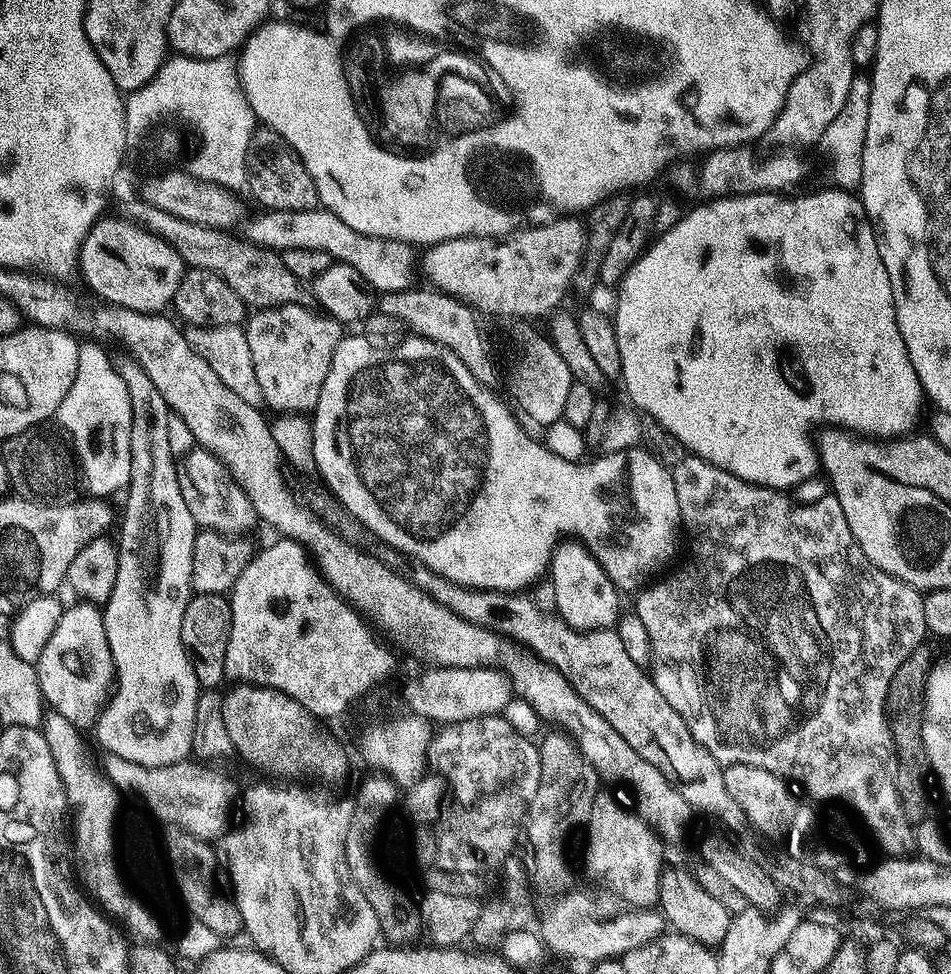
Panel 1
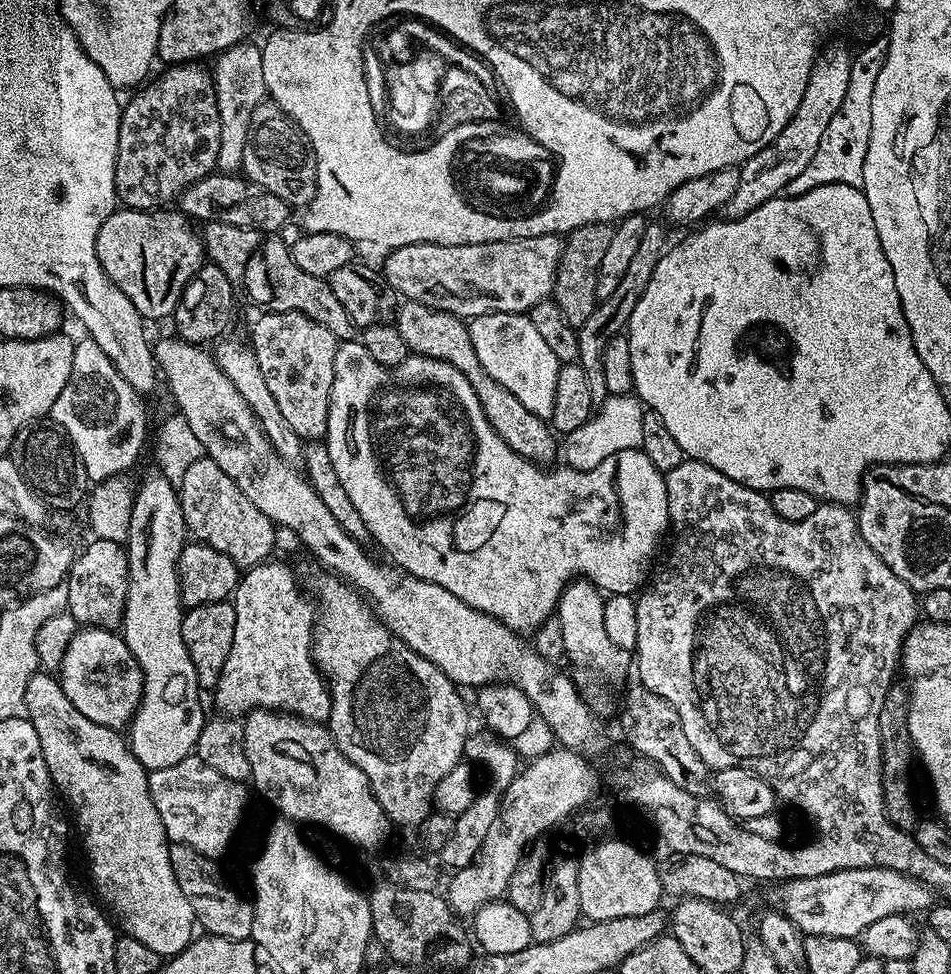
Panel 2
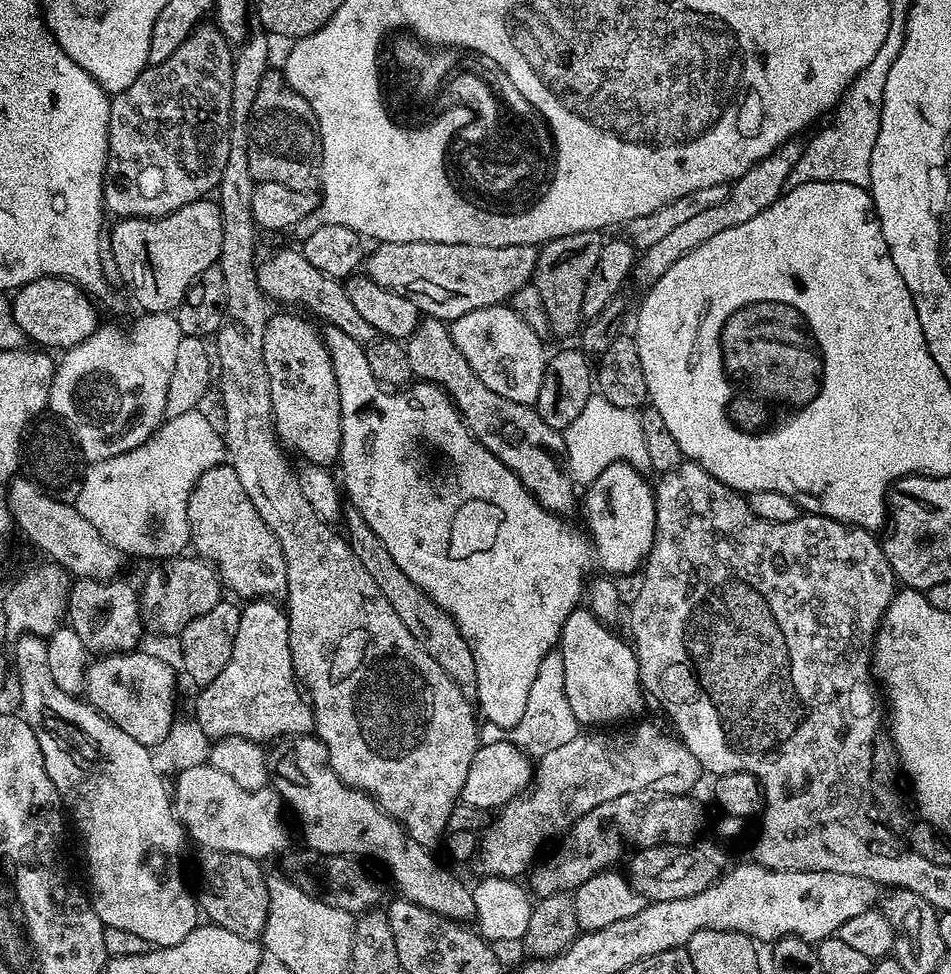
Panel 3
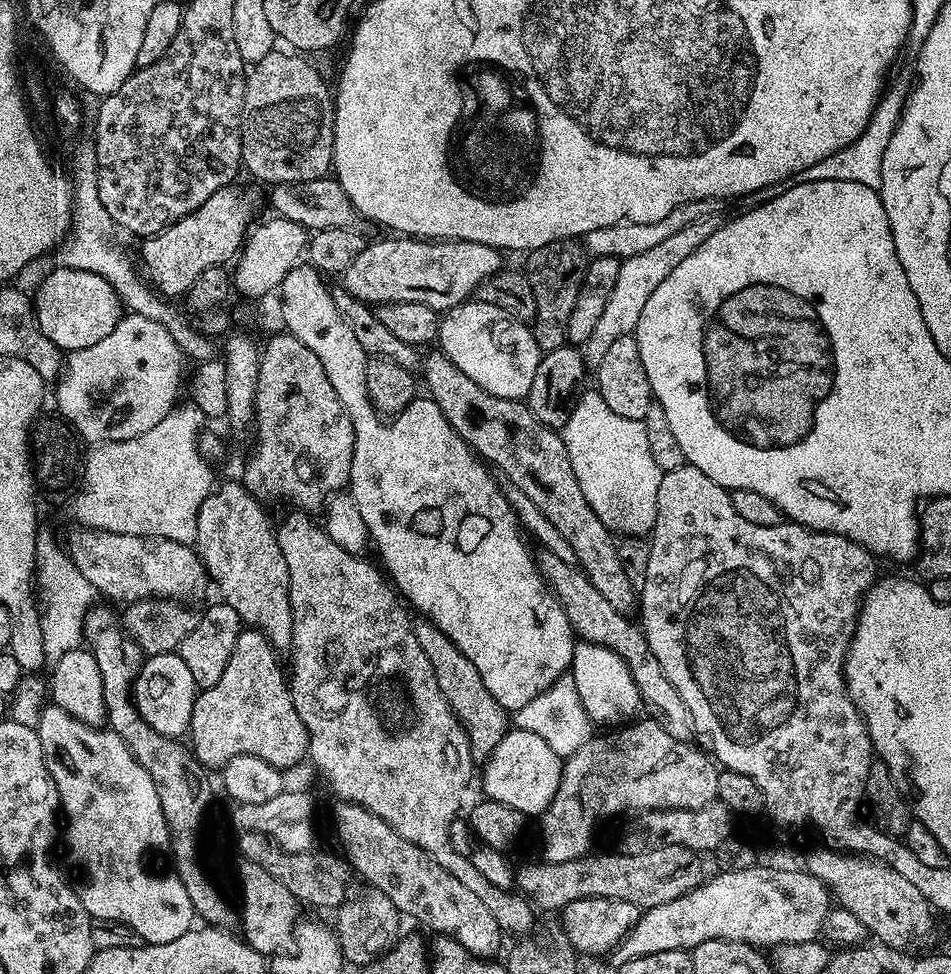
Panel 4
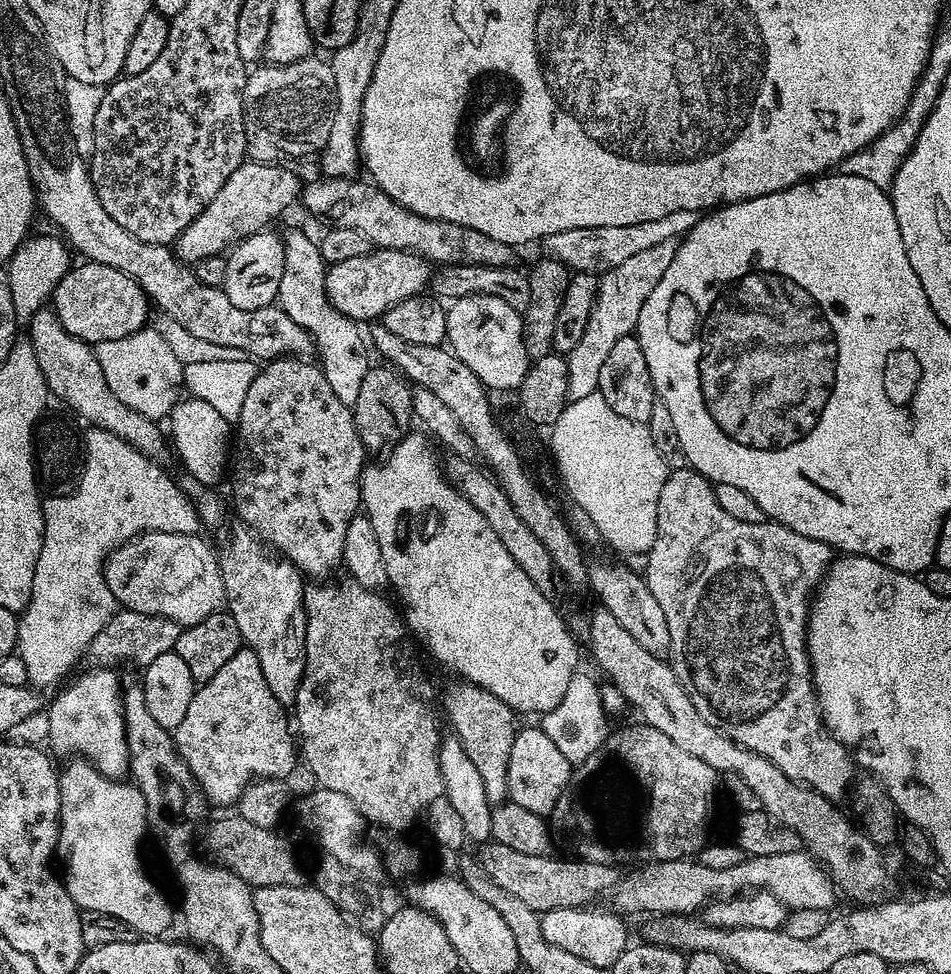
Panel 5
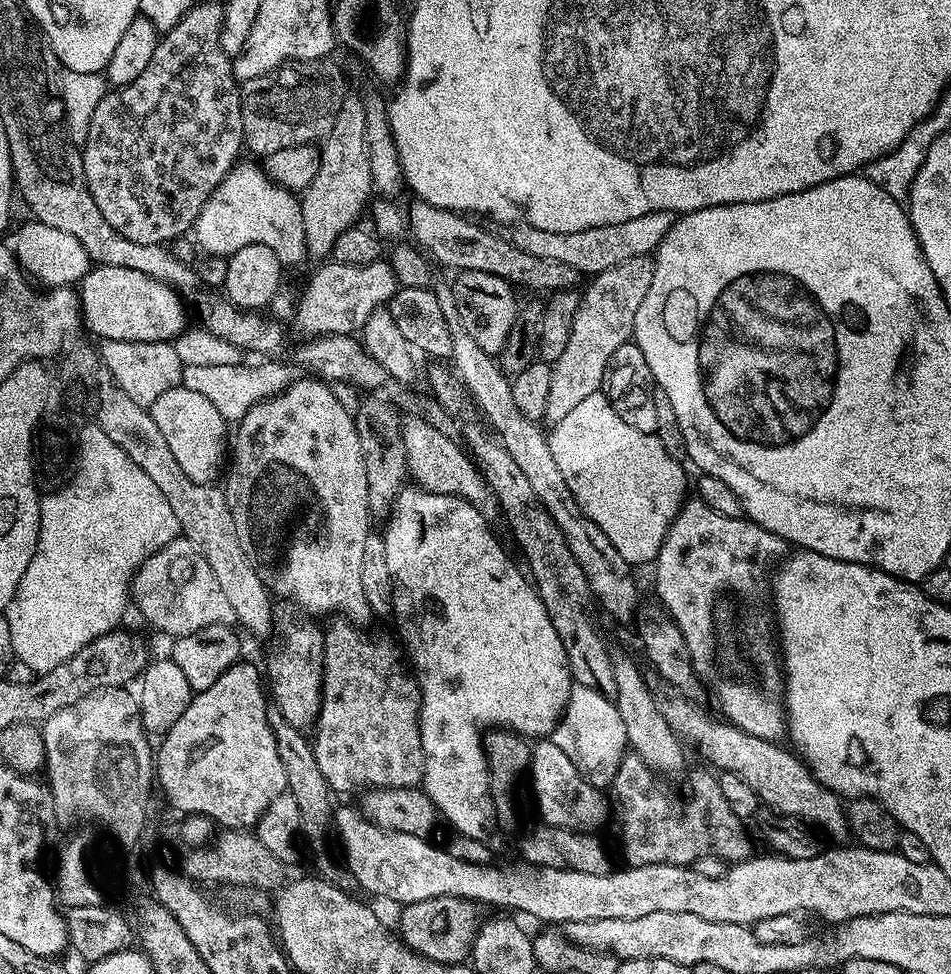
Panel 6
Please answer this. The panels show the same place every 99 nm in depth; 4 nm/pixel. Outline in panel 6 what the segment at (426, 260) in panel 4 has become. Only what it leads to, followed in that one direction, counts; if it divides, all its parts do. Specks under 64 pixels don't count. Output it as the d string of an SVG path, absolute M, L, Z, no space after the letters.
M384 258L374 260L366 265L344 265L337 264L335 262L324 263L328 264L322 265L321 268L309 278L308 285L305 286L304 293L302 293L300 296L300 305L298 305L296 308L296 324L301 328L302 331L305 332L303 335L308 338L313 336L351 336L359 333L367 318L369 318L371 312L380 305L387 305L388 301L391 300L392 296L396 293L398 283L395 278L394 270L391 268L389 261Z

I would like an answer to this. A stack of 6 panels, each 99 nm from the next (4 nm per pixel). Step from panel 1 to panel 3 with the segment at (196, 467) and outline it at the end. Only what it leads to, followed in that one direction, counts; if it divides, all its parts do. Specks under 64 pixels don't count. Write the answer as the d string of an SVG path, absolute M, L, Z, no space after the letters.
M225 462L218 466L214 466L210 470L206 470L206 474L202 474L202 478L198 478L198 482L190 494L190 502L188 503L188 521L190 522L190 534L192 535L191 547L195 549L203 559L207 560L209 564L214 565L217 574L220 575L221 585L223 585L227 591L229 588L229 590L233 592L233 594L231 593L233 597L244 596L243 599L245 601L250 601L261 598L280 598L287 593L286 558L282 554L282 546L278 546L278 538L274 538L270 526L266 526L266 522L262 522L258 510L254 510L254 502L250 502L250 497L246 495L246 489L243 488L242 482L238 482L238 474L234 474L231 464Z

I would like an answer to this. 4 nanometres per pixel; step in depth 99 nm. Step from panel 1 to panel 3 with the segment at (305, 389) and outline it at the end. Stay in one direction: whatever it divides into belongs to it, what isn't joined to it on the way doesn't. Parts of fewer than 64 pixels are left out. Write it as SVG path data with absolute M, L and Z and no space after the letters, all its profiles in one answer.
M280 310L277 314L269 315L266 334L262 338L262 354L266 358L266 374L270 374L270 402L272 403L272 418L276 422L276 435L279 436L281 445L289 453L301 452L303 459L310 464L319 464L323 466L332 466L339 461L340 443L342 442L342 410L340 409L340 395L338 394L338 382L334 378L334 366L330 362L328 347L324 345L324 338L321 329L311 319L303 320L300 316L291 316L291 311Z

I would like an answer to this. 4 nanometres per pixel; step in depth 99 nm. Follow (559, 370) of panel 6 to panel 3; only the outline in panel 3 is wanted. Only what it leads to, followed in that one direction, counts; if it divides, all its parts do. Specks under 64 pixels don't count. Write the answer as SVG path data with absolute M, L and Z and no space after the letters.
M796 142L783 144L776 152L772 152L764 160L758 161L742 178L738 178L728 189L726 202L718 202L718 206L710 206L710 210L701 210L697 216L690 218L690 222L679 224L670 234L664 237L654 246L643 249L639 253L634 269L635 279L640 279L644 286L651 286L659 276L666 274L678 258L686 258L690 250L702 246L702 242L710 242L714 234L722 234L722 230L731 230L733 226L742 226L742 222L750 222L766 210L775 200L784 195L786 178L790 176L790 170L794 162L798 162L801 145Z

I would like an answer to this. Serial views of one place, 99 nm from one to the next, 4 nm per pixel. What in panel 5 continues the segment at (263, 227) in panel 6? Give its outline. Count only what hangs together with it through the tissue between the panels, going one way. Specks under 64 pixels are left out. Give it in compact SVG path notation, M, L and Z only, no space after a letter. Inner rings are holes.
M284 232L284 273L278 297L278 306L302 330L310 334L315 351L320 352L318 363L326 374L326 382L330 382L330 390L342 398L342 402L352 406L358 398L363 376L368 372L369 349L366 347L366 336L360 333L361 325L350 317L344 316L336 309L324 293L324 274L326 263L320 253L320 245L304 232ZM364 344L365 348L364 349ZM368 351L368 352L367 352Z

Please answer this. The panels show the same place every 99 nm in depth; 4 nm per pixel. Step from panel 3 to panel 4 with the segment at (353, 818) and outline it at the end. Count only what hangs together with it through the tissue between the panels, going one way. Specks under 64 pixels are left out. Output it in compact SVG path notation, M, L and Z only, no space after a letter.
M340 802L337 805L332 820L336 823L339 851L367 887L382 890L382 894L386 894L405 917L413 916L418 923L433 928L433 933L449 936L475 956L492 958L497 955L495 952L499 950L502 939L500 927L494 922L494 914L486 910L486 902L482 902L474 890L462 886L454 874L442 870L426 850L414 846L414 842L406 842L406 838L378 818L378 814L357 804Z

